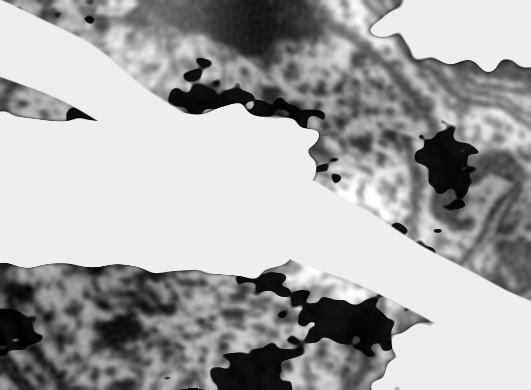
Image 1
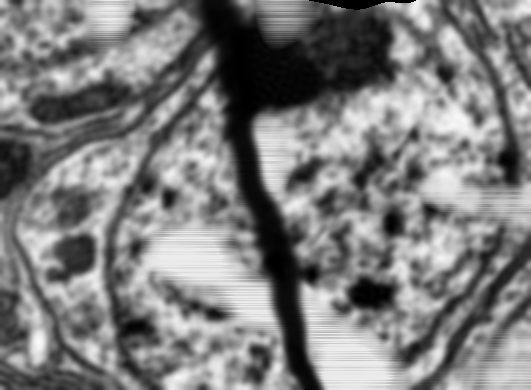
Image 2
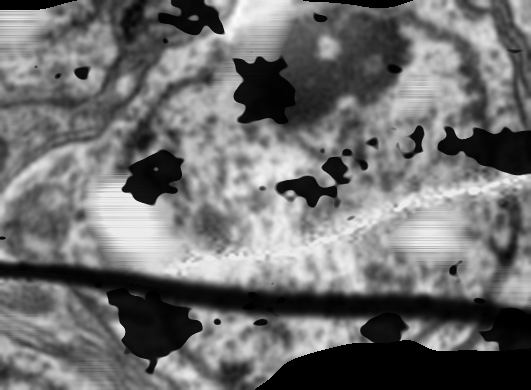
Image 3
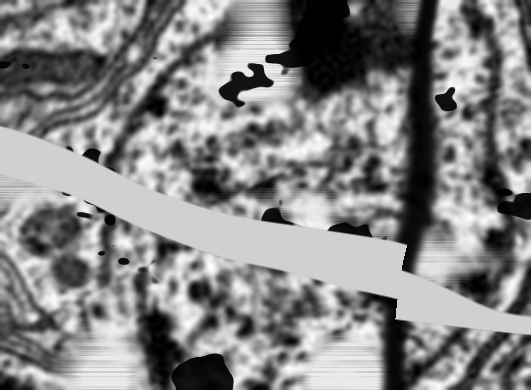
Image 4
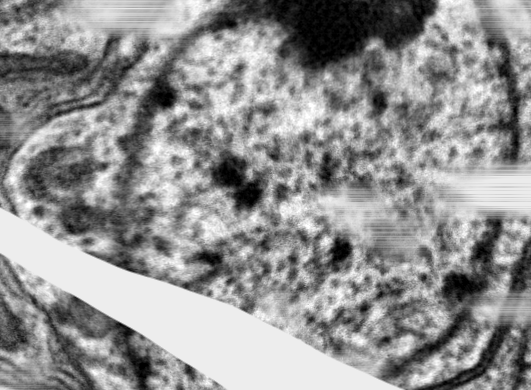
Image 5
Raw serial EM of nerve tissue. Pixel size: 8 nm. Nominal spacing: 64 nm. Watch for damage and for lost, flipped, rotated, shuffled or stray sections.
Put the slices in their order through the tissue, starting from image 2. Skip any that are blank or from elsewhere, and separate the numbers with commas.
2, 1, 4, 5, 3

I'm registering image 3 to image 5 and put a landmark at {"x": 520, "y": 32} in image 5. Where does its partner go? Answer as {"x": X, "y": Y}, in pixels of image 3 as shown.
{"x": 499, "y": 76}

